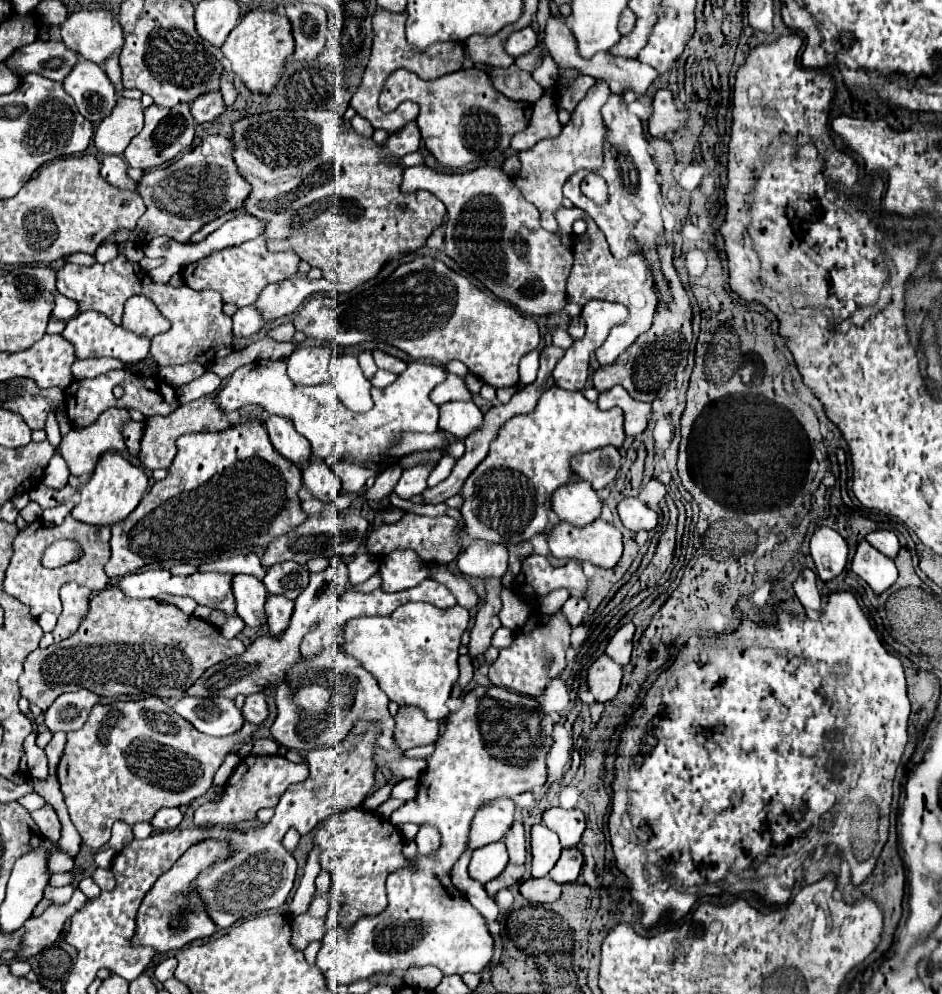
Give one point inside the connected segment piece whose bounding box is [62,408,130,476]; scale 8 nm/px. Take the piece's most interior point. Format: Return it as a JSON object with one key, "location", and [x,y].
{"location":[81,447]}

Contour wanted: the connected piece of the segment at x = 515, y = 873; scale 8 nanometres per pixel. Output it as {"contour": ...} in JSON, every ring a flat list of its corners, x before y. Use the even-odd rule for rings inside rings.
{"contour":[[508,864,500,876,496,876,494,880,490,880,484,888,488,892,488,896,494,896,498,890,502,888,508,888,508,886,514,886,522,880,522,874,524,874,524,868,518,868,516,864]]}

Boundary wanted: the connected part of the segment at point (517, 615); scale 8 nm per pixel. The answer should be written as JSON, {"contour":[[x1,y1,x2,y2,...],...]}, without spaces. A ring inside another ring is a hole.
{"contour":[[502,588,502,594,500,594,500,596,502,596,500,622,502,622,506,628,510,628,512,632,518,632,518,628,520,628,522,624,526,624,532,608,526,606,526,604,522,604,522,602,516,598,516,594,514,594,512,590,508,590,508,588]]}

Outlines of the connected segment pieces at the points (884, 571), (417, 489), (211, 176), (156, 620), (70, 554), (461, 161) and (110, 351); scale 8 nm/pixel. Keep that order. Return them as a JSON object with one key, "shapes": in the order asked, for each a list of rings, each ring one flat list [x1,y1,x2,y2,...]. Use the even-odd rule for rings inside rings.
{"shapes":[[[866,540,858,544,858,550,852,558,852,572,858,574,876,594,888,590,898,578,894,560,888,556,882,556]],[[426,462,426,464,418,464,412,468,406,468,396,484,396,494,404,500,410,500,416,494,422,494,426,490,426,480,430,476,430,472,434,470,434,462]],[[204,136,202,142,194,150,186,152,178,162,150,170,138,180,138,194,146,203,146,212,134,230,134,234,138,234,138,244,150,242,156,234,188,242,188,238,204,224,234,212,244,204,250,194,250,184,242,180,236,170,230,154,232,146,230,136]],[[116,586,102,590,98,596,90,600,90,610,82,618,80,628,70,638,60,644,52,644,44,650,36,648,24,660,24,672,18,678,20,694,28,698,30,704,36,704,42,712,62,694,76,690,94,690,98,696,156,696,156,698,180,698,210,666,240,656,244,652,244,644,238,638,226,640,220,632,194,616,180,612,176,606,166,606,158,600,132,600,126,598]],[[58,540,46,548,42,554,42,566,44,568,58,568,62,564,70,564,82,556,82,548,78,542,72,540]],[[464,68,428,82,414,72,396,70,386,78,380,108,382,112,392,112,404,100,412,100,420,106,420,118,416,122,426,148,448,170,466,166,480,156,502,156,512,136,526,128,532,114,528,102,514,102,492,90,488,74,480,68]],[[88,310,84,314,74,316,72,320,68,320,62,338,68,340,74,346,74,354,76,358,102,358,102,356,110,356,110,358,118,358,126,364,134,364,140,362,148,356,150,352,150,338,146,336,136,336,134,332,112,324,106,316,102,316,102,312,96,310]]]}

